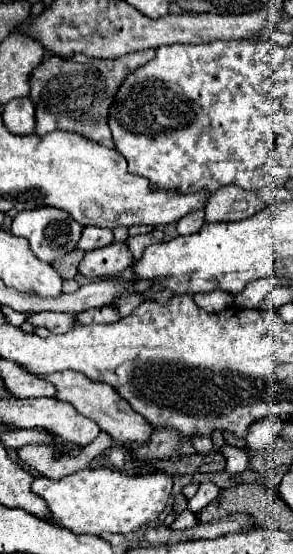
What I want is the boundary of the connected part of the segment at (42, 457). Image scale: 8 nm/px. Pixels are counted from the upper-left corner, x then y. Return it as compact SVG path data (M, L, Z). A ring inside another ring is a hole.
M101 433L99 439L83 447L81 455L71 457L69 453L59 453L59 443L53 439L51 443L39 443L39 445L23 445L17 449L17 455L23 463L27 463L31 469L39 471L47 479L61 479L65 475L71 475L75 471L87 469L89 463L103 453L107 447L111 447L111 437L107 433Z

